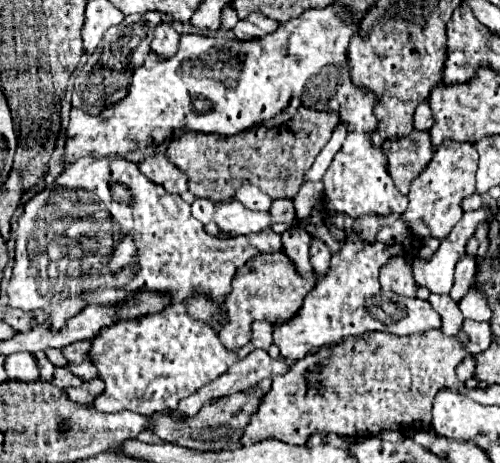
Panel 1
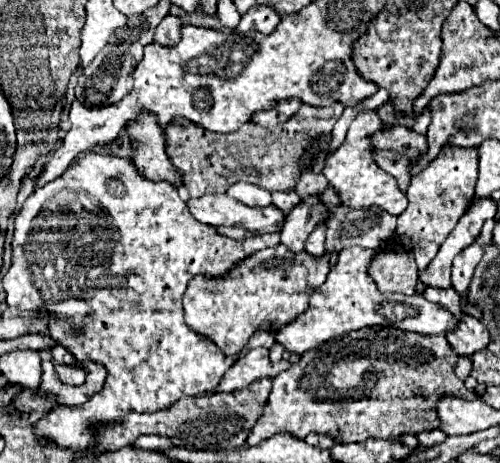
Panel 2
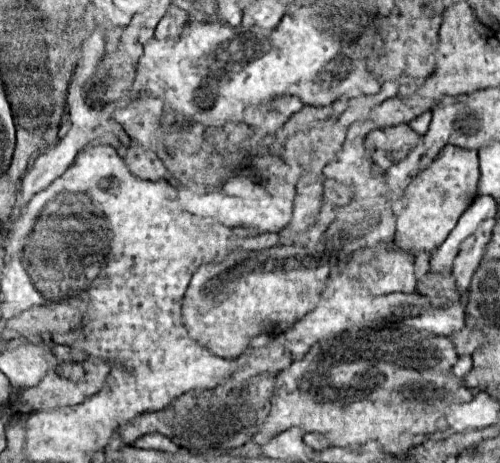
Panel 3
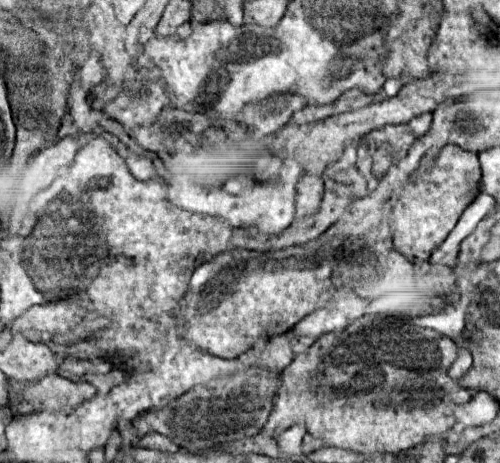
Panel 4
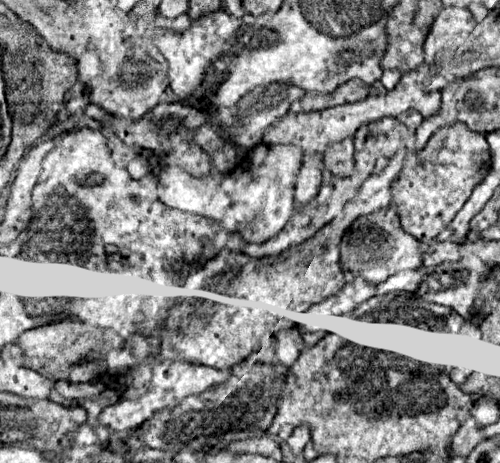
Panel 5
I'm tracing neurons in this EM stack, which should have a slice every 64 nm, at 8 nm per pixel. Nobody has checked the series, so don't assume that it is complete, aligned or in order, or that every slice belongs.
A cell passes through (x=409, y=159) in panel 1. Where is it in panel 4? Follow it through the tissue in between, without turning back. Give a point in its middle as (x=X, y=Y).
(x=398, y=138)

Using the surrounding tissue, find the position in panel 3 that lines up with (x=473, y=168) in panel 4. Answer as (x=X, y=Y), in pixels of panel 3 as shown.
(x=473, y=168)

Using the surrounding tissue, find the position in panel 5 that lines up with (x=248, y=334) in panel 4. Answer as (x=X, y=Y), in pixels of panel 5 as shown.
(x=242, y=344)

